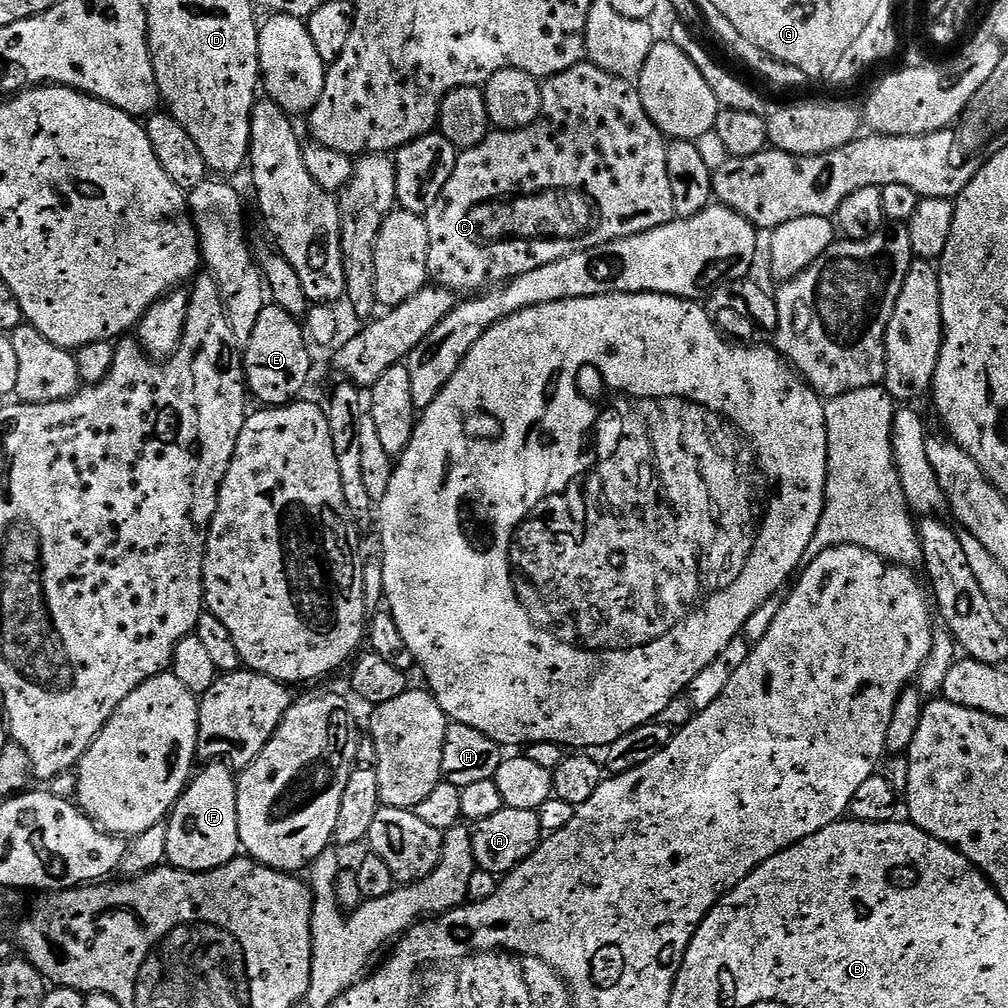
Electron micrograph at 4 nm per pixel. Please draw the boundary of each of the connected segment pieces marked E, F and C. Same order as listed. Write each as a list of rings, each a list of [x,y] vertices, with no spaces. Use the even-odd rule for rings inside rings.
[[[269,303],[258,314],[258,323],[254,326],[254,334],[242,348],[242,359],[244,362],[244,382],[253,397],[256,396],[264,406],[279,406],[281,404],[291,404],[297,399],[296,396],[308,384],[308,379],[312,376],[312,352],[309,337],[302,327],[301,321],[295,316],[286,314],[278,305]]]
[[[212,762],[202,772],[197,771],[188,781],[188,788],[184,791],[178,803],[166,821],[166,854],[167,863],[173,868],[181,868],[183,872],[209,872],[221,868],[237,859],[241,855],[240,835],[238,834],[238,794],[236,793],[237,777],[233,769],[224,762]]]
[[[581,62],[562,74],[547,77],[543,81],[540,93],[544,104],[540,107],[539,120],[525,128],[489,131],[488,137],[481,144],[463,149],[457,155],[454,174],[450,174],[446,190],[438,194],[438,202],[434,202],[434,206],[426,214],[430,234],[428,279],[433,285],[450,288],[457,294],[476,294],[489,286],[500,286],[516,276],[530,274],[530,270],[538,270],[538,266],[558,262],[558,258],[566,258],[582,250],[597,248],[621,240],[624,236],[654,230],[658,226],[670,223],[676,216],[674,193],[670,188],[670,175],[667,169],[670,144],[659,126],[650,118],[650,114],[646,114],[646,106],[642,106],[639,87],[631,79],[610,74],[597,64]]]

